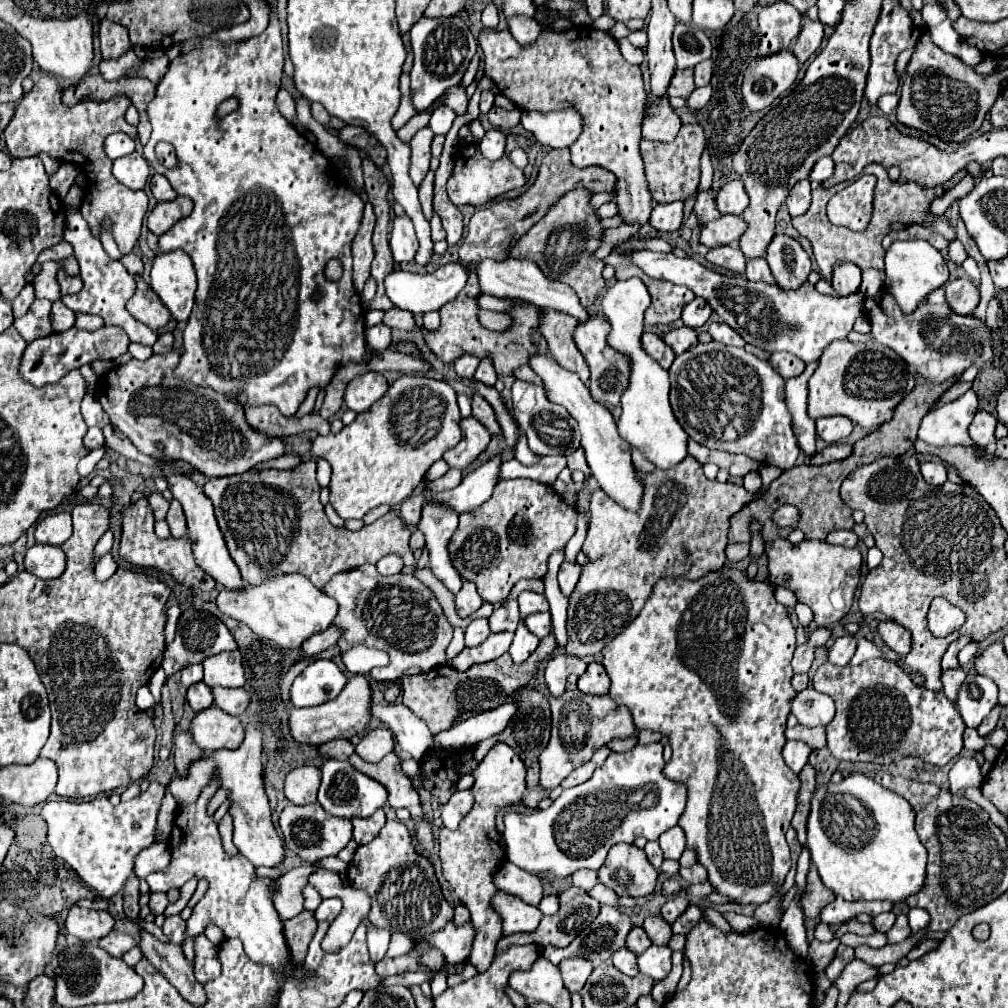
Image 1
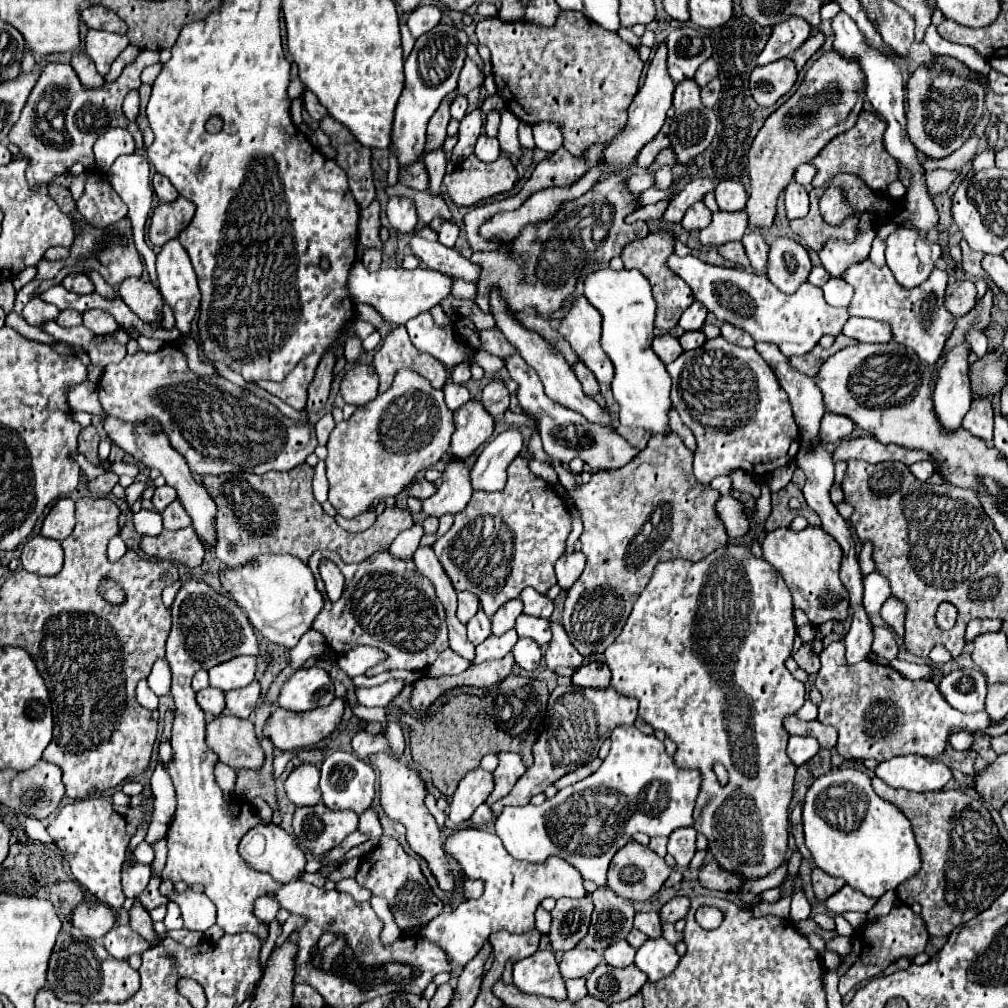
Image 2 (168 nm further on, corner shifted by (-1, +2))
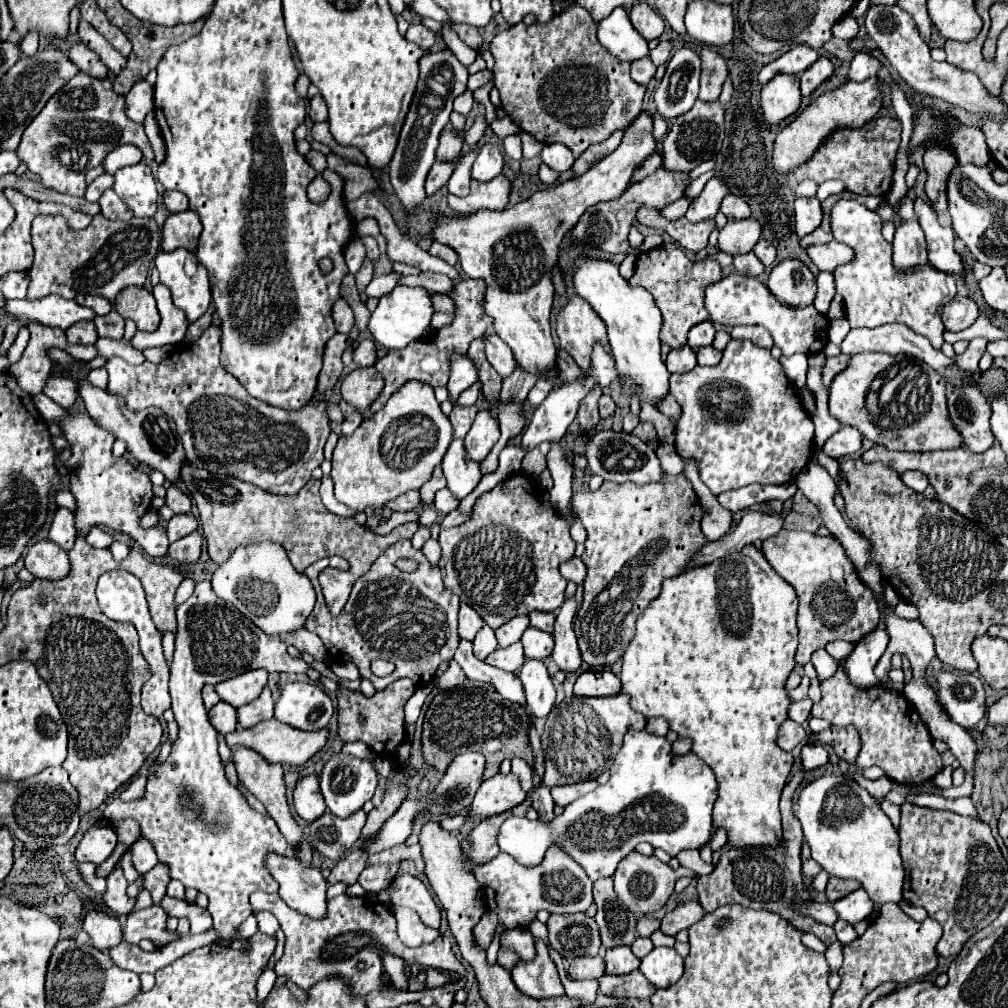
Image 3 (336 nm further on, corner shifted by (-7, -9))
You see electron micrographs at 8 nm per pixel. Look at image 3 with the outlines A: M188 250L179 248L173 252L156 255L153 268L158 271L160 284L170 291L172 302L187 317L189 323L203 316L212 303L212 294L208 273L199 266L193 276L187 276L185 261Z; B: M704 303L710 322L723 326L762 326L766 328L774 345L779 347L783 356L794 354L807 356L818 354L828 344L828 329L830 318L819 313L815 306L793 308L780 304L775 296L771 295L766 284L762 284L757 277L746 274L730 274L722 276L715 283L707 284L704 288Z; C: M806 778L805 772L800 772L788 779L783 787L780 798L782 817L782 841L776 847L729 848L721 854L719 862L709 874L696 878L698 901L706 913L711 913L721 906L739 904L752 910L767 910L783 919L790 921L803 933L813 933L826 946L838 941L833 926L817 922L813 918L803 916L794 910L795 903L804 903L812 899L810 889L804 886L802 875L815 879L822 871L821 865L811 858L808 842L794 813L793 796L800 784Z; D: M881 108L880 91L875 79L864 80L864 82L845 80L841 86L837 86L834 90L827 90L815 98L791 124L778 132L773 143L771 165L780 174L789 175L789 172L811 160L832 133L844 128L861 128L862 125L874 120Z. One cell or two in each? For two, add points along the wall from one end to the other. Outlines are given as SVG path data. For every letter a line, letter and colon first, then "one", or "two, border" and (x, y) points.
A: one
B: one
C: two, border (804, 841), (801, 844), (799, 853), (802, 874)
D: one

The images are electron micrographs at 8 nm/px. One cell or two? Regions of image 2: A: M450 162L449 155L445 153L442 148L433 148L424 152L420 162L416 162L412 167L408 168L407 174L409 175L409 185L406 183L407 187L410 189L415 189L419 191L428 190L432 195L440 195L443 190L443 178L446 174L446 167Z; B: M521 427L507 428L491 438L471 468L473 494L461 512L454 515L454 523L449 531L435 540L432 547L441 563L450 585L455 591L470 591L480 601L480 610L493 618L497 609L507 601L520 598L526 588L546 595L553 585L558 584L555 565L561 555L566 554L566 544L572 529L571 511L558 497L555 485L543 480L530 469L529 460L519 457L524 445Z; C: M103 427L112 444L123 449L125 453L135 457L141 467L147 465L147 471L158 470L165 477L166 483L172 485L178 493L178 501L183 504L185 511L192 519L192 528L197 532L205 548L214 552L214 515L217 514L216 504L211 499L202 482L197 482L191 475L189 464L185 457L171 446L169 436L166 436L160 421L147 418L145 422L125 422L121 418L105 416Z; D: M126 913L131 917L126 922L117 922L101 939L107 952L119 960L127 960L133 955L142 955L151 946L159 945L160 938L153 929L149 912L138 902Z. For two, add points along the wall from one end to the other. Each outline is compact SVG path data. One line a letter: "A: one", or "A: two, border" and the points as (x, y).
A: two, border (420, 161), (424, 164), (428, 175), (428, 189)
B: two, border (517, 455), (506, 467), (505, 484), (500, 490), (474, 490)
C: one
D: two, border (125, 922), (139, 933), (152, 945)

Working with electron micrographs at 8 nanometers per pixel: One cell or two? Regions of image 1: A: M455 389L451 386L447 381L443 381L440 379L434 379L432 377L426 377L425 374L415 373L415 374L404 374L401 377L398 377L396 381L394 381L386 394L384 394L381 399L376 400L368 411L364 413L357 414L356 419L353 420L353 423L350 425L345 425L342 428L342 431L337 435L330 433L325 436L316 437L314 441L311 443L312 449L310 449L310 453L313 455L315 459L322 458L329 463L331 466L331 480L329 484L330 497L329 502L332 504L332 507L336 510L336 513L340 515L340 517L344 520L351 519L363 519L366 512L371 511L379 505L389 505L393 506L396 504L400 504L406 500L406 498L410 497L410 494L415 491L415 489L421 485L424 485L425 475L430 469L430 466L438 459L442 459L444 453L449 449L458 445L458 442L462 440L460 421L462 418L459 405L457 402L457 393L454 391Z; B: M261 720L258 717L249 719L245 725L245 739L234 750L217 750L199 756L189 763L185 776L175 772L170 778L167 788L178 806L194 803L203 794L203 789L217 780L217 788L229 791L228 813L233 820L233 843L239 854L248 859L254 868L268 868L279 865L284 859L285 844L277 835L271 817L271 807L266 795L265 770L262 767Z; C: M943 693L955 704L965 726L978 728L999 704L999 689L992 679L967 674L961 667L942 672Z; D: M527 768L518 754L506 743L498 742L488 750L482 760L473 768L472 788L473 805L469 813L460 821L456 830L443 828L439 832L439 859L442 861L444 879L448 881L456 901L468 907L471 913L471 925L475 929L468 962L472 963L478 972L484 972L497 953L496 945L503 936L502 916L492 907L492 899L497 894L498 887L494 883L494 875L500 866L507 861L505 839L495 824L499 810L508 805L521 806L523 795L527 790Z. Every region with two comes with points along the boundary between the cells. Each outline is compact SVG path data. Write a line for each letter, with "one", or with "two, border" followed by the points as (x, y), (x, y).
A: one
B: one
C: two, border (968, 674), (958, 689), (954, 703)
D: one

